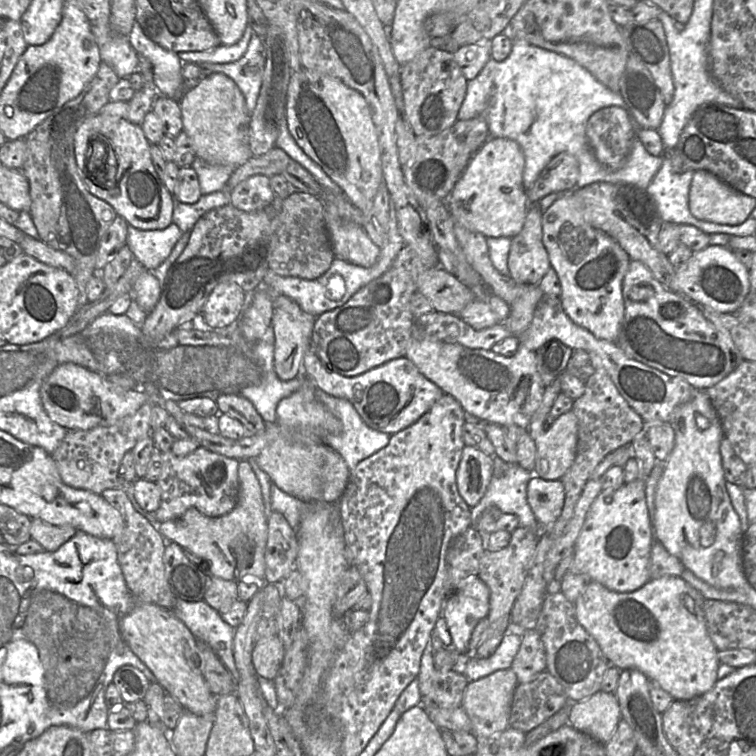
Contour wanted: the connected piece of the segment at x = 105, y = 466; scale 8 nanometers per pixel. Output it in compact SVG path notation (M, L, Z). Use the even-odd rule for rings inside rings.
M144 386L146 402L134 413L119 419L110 426L96 426L87 430L67 430L57 449L51 454L61 480L68 486L101 494L107 489L121 488L126 484L119 475L124 454L151 433L151 411L156 405L151 395L158 395L151 386Z

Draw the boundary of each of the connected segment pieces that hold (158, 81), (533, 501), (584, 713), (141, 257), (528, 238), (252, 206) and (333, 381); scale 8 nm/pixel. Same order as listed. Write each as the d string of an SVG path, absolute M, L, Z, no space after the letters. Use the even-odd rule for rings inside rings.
M137 22L133 24L128 41L138 55L151 62L153 80L159 96L170 97L179 102L190 87L197 84L197 82L187 82L182 76L183 62L179 55L149 39Z
M533 473L526 493L527 502L541 527L551 526L561 514L564 504L562 481L546 480Z
M599 690L582 701L571 703L568 723L605 745L620 720L621 711L615 694Z
M173 222L162 230L141 230L128 225L126 245L146 270L153 271L167 259L182 234Z
M538 205L529 206L522 230L512 238L508 268L510 279L516 284L536 285L550 269L542 241L542 215Z
M261 174L249 177L230 191L230 203L245 212L262 210L275 198L270 177Z
M311 348L303 357L303 372L326 393L349 400L367 426L393 435L415 423L445 393L426 378L406 356L398 357L357 376L343 376L328 369Z

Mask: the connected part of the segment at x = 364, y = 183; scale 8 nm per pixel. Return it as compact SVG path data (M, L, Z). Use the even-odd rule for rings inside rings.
M302 68L290 76L286 116L299 147L340 187L353 206L368 212L384 180L378 136L365 97L338 78Z

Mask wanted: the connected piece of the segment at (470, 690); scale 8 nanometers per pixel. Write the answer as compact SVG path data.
M511 669L497 670L488 676L467 683L461 707L471 722L471 732L478 740L485 740L509 727L514 690L518 684Z

